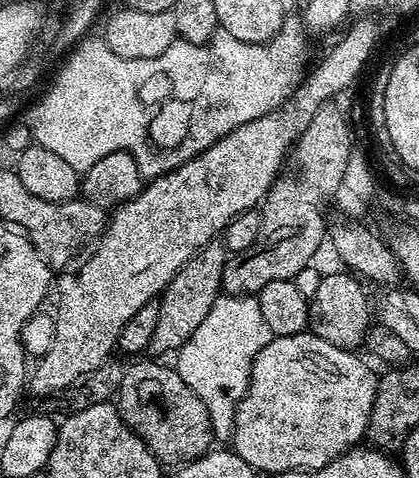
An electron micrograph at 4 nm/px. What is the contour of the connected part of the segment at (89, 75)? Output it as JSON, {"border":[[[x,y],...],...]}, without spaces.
{"border":[[[292,19],[285,20],[284,26],[268,42],[262,45],[246,43],[242,39],[234,39],[234,35],[220,31],[204,45],[195,45],[189,41],[177,39],[174,43],[170,43],[170,47],[166,47],[166,51],[162,51],[162,55],[158,55],[154,59],[122,59],[122,55],[114,55],[114,51],[110,51],[110,47],[103,39],[96,39],[96,41],[90,41],[91,39],[81,40],[63,58],[62,64],[59,66],[59,69],[61,68],[60,74],[57,75],[56,82],[49,87],[48,94],[29,111],[28,129],[32,132],[31,140],[35,144],[46,147],[46,151],[54,151],[54,155],[58,155],[63,161],[70,163],[70,167],[74,167],[76,172],[81,175],[90,167],[94,167],[94,163],[98,163],[98,159],[104,158],[105,155],[114,155],[114,151],[132,153],[138,163],[138,171],[146,179],[166,175],[170,171],[182,167],[182,163],[186,163],[197,157],[202,151],[206,151],[206,147],[218,143],[218,139],[230,135],[230,131],[242,127],[242,123],[250,123],[254,119],[280,108],[285,101],[291,98],[293,90],[296,89],[305,76],[304,60],[308,57],[308,41],[304,38],[306,29],[299,20],[296,21],[292,21]]]}

